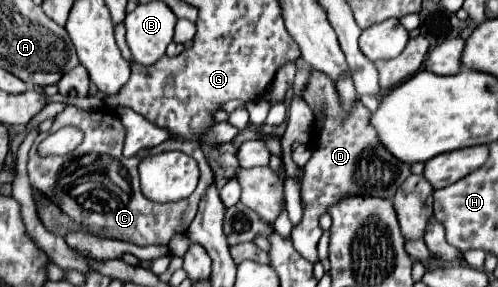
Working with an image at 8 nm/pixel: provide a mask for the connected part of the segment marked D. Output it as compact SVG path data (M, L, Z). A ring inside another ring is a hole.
M311 72L309 84L305 90L305 102L311 106L315 112L323 112L323 122L321 122L321 134L315 138L315 152L311 160L305 166L305 178L301 184L301 196L305 202L303 208L303 220L299 226L293 228L291 240L295 250L309 260L311 264L317 264L315 260L315 248L321 238L321 228L319 228L319 216L327 212L331 204L335 204L339 198L345 194L369 194L369 196L381 196L381 198L393 198L401 182L411 174L409 164L399 162L393 158L377 138L375 128L369 124L371 112L361 104L355 102L353 112L347 116L341 110L341 102L335 90L335 84L325 78L325 74Z

